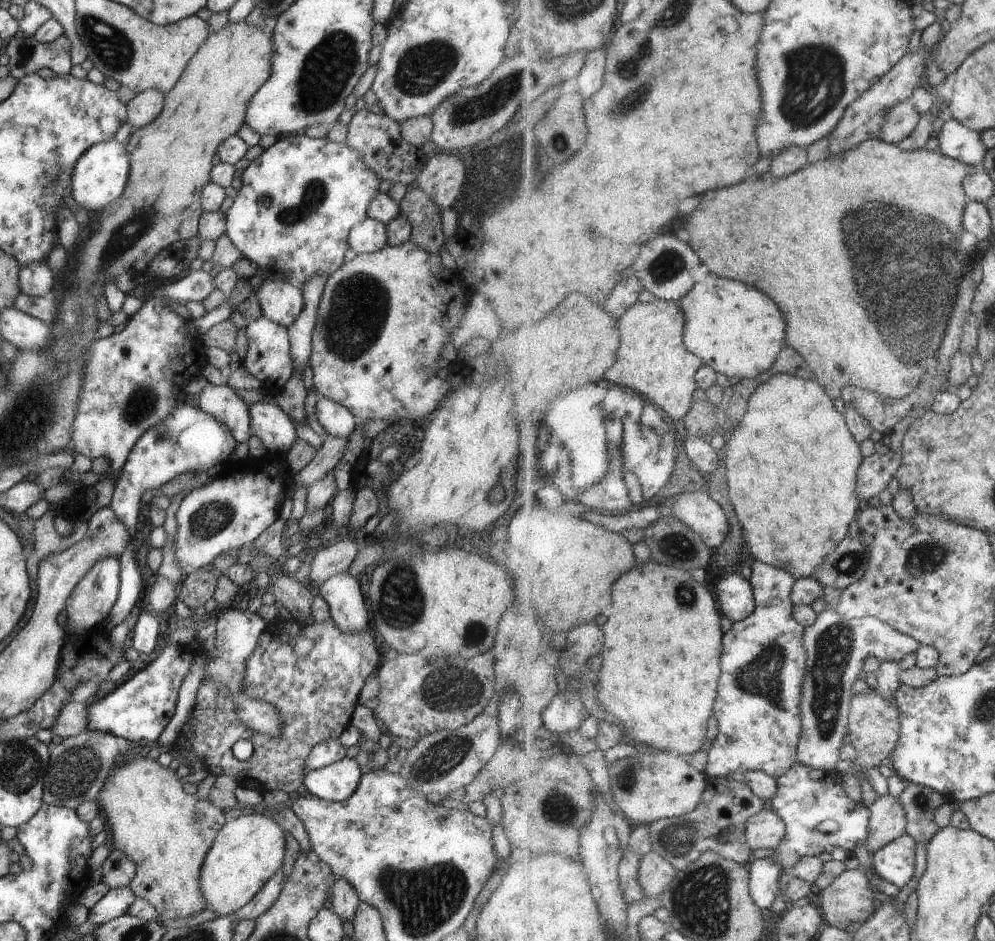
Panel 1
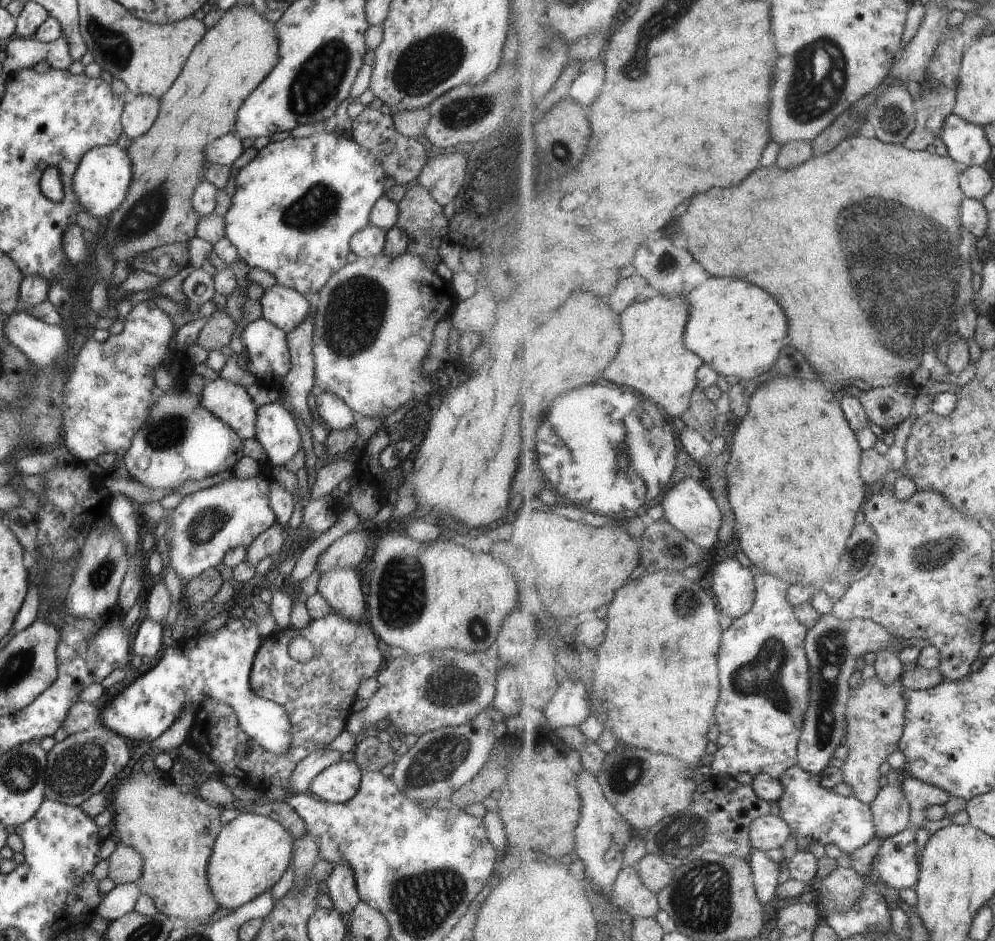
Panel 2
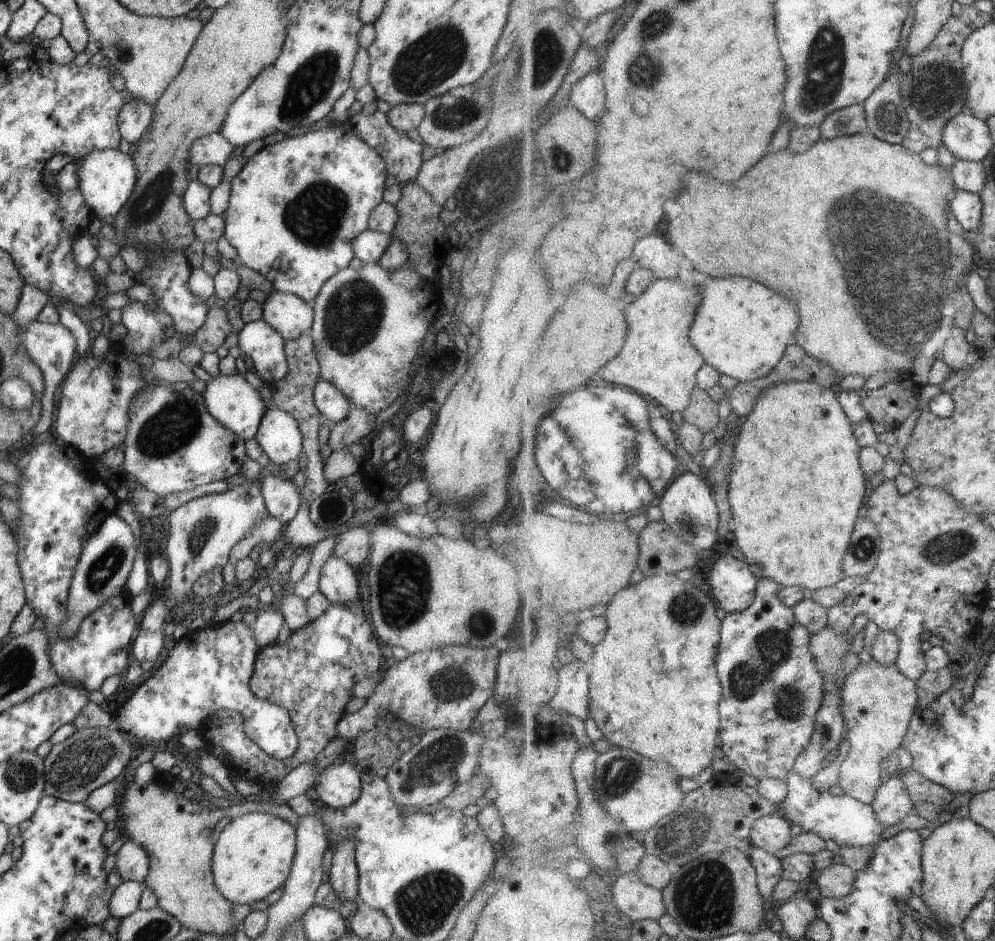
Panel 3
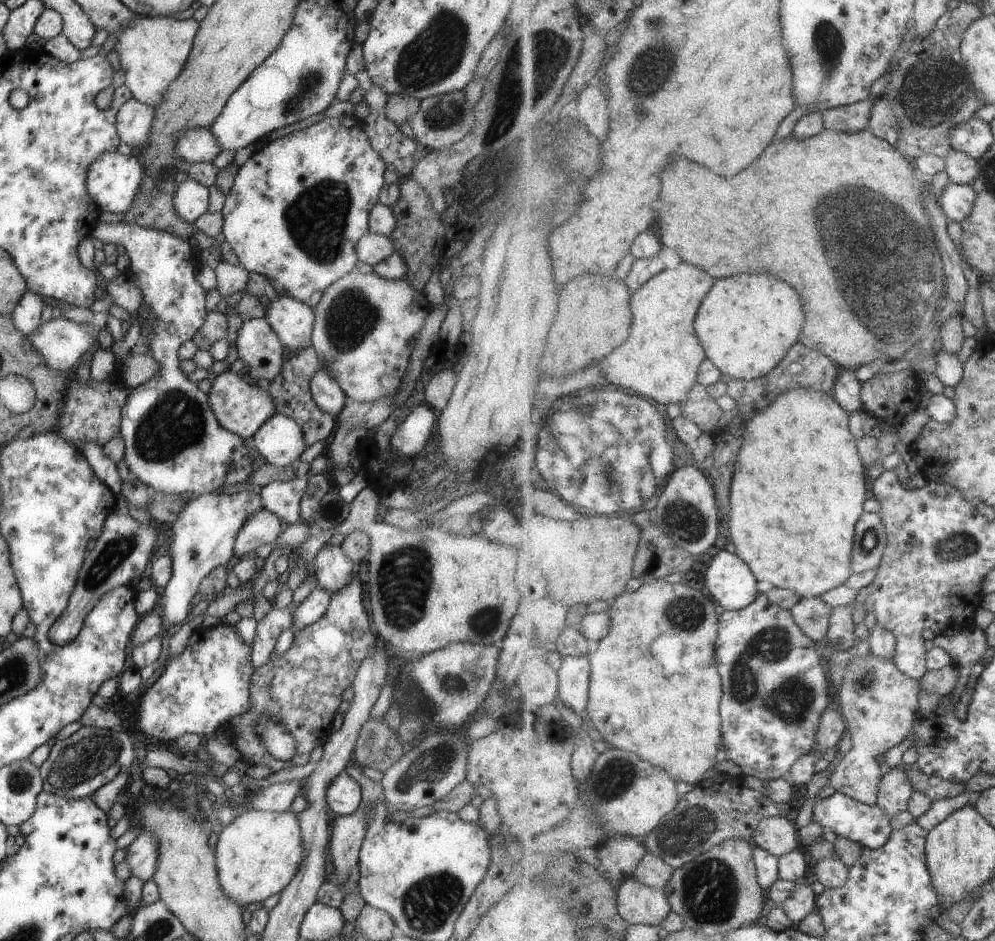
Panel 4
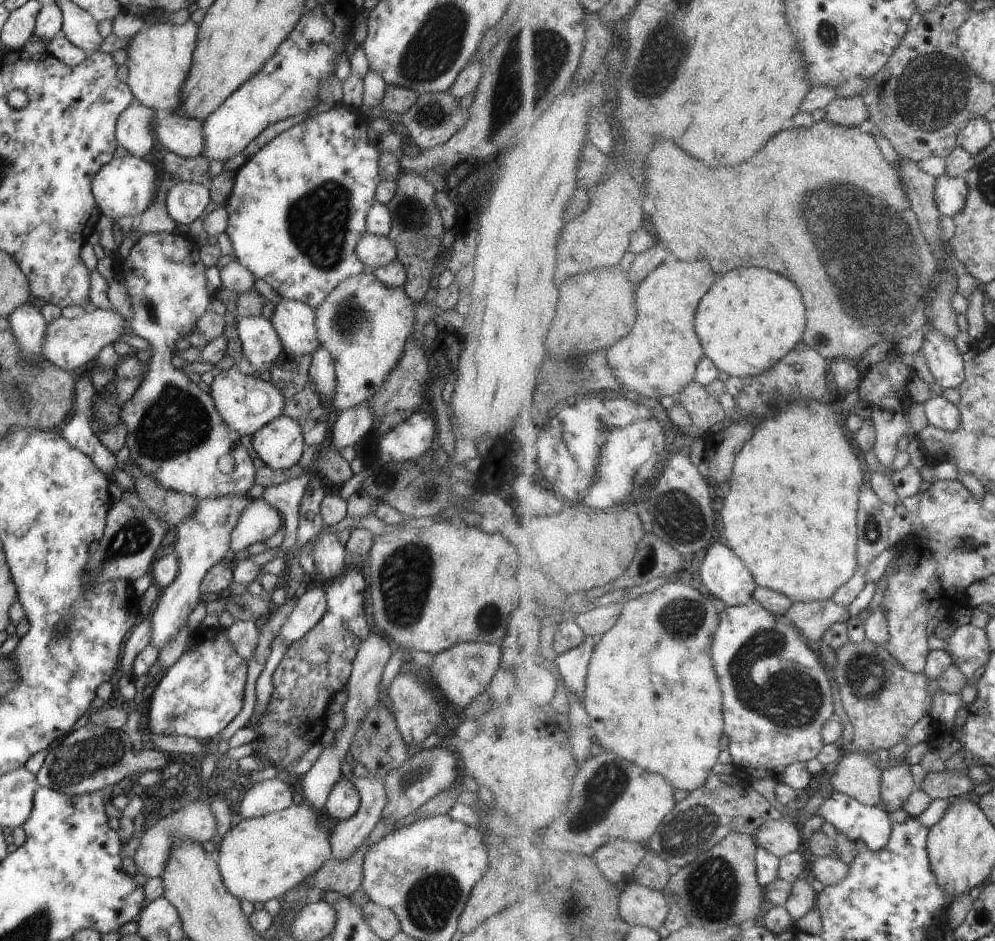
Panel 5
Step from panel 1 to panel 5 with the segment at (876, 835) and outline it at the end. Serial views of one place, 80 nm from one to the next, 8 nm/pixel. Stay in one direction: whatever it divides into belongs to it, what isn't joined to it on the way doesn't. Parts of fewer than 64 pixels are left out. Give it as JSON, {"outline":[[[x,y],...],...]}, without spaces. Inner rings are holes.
{"outline":[[[903,763],[884,767],[880,790],[881,801],[878,805],[882,809],[889,808],[891,811],[903,809],[913,791],[917,790],[909,765]]]}

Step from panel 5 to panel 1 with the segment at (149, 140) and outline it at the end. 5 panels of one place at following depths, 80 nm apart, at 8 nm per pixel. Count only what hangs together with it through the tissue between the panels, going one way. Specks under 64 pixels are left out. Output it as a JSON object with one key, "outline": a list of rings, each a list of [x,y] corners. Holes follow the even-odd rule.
{"outline":[[[156,88],[145,89],[126,102],[126,120],[131,125],[131,132],[149,124],[161,112],[164,94]]]}

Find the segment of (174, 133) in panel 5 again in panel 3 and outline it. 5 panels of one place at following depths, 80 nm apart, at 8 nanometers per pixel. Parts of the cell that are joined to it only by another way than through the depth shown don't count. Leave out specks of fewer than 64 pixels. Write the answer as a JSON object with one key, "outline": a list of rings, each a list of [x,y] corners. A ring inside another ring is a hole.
{"outline":[[[219,133],[199,137],[190,146],[190,166],[195,164],[223,166],[231,156],[233,148],[234,146]]]}

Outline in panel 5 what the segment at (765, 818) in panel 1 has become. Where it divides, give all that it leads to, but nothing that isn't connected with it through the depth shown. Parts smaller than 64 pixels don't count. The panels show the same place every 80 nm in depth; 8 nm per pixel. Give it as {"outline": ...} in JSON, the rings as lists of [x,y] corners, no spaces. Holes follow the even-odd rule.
{"outline":[[[770,820],[761,825],[753,835],[759,847],[771,851],[779,858],[796,853],[805,842],[800,832],[800,825],[789,820]]]}

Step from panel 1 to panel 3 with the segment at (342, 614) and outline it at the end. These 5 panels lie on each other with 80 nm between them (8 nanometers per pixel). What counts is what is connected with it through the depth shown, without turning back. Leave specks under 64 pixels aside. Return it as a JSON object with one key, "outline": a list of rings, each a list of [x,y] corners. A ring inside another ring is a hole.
{"outline":[[[332,555],[320,569],[318,591],[333,604],[359,604],[357,578],[352,566]]]}

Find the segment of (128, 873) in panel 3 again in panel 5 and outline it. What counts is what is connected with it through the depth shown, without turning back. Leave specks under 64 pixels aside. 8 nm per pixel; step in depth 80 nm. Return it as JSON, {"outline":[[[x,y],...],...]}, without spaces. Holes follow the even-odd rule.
{"outline":[[[203,796],[176,812],[171,812],[159,818],[151,826],[147,827],[141,834],[137,842],[137,848],[131,856],[137,872],[145,875],[146,878],[159,877],[165,866],[169,851],[172,850],[173,843],[179,843],[181,839],[191,839],[203,844],[215,833],[215,820],[209,804],[205,804]]]}

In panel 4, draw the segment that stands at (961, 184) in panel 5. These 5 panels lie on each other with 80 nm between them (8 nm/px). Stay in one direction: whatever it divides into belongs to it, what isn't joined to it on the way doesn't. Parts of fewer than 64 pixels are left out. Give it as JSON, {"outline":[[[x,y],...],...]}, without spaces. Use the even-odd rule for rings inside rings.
{"outline":[[[948,181],[942,194],[941,204],[952,221],[962,224],[972,215],[977,193],[971,185],[958,185]]]}

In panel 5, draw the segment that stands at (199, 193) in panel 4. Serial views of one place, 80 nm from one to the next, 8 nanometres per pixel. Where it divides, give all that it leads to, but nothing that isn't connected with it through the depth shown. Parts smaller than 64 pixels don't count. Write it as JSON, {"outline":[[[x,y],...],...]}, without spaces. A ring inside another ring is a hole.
{"outline":[[[177,181],[167,192],[164,206],[175,224],[189,225],[202,216],[203,209],[210,201],[206,185],[187,181]]]}

